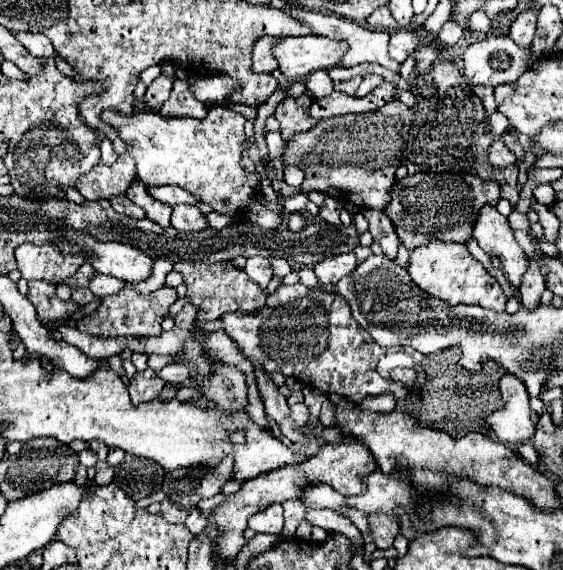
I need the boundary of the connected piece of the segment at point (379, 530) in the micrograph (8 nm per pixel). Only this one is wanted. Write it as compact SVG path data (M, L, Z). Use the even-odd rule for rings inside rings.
M382 511L368 515L368 527L378 549L392 547L396 535L400 533L400 523L396 521L396 517Z

